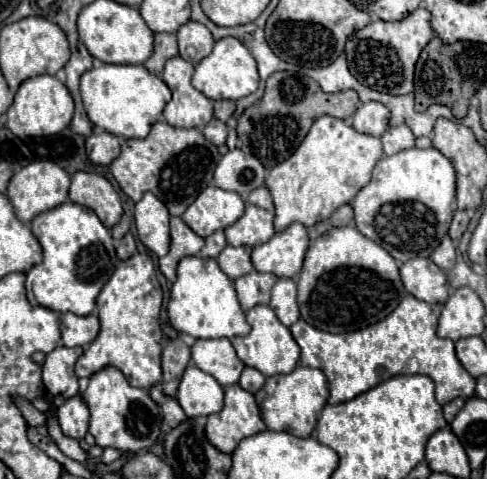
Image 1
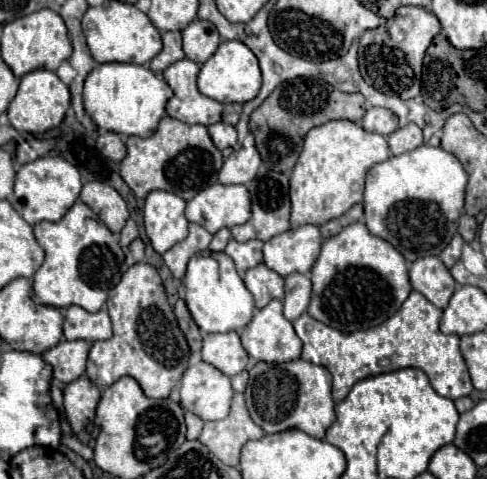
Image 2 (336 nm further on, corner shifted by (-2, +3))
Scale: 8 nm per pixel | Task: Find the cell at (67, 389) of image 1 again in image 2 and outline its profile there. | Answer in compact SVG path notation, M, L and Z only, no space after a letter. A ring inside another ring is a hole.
M61 341L53 349L43 353L45 363L53 367L53 381L63 385L75 381L85 373L89 343L87 341Z

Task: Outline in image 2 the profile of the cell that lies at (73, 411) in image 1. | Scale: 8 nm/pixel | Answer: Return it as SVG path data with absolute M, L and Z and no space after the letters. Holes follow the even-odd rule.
M83 375L73 383L65 385L63 395L67 421L71 423L73 433L79 435L95 419L95 407L99 403L101 391Z

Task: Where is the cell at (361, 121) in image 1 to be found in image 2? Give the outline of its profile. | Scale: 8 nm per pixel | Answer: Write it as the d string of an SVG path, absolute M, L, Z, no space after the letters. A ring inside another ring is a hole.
M369 107L361 125L363 125L365 131L389 135L397 129L397 115L391 113L389 109L385 109L385 107Z

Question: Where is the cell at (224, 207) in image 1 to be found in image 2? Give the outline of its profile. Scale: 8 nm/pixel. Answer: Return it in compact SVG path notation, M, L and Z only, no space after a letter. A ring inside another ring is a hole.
M209 185L187 201L187 219L203 225L209 233L219 229L243 225L251 217L251 201L247 187L237 185Z

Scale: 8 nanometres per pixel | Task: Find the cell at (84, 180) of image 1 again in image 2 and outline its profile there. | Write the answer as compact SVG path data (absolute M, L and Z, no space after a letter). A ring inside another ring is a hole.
M91 181L91 183L85 183L83 189L81 189L81 201L85 205L89 205L93 209L93 213L113 231L113 233L119 233L129 217L129 211L127 211L127 205L125 201L121 199L121 195L101 183L101 181Z

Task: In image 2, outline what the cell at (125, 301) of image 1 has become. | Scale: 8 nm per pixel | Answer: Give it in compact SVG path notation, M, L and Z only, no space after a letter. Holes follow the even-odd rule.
M135 263L133 267L129 267L123 273L121 281L109 291L107 309L113 323L113 337L93 343L85 375L99 389L107 389L119 377L129 375L137 379L147 397L169 397L171 389L179 383L189 365L189 347L175 321L173 307L167 301L157 269L149 263Z

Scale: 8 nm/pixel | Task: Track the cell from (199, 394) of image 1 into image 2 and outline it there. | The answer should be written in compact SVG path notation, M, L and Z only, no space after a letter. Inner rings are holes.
M199 361L187 367L181 379L181 407L199 415L203 421L225 419L233 397L231 381L217 367Z

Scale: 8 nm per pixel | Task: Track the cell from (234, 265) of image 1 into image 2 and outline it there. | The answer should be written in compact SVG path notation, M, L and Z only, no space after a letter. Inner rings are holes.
M231 239L225 247L225 253L235 261L235 267L239 273L245 273L247 269L259 265L263 261L263 255L261 255L261 247L263 247L263 241L245 241L245 243L239 243L235 239Z

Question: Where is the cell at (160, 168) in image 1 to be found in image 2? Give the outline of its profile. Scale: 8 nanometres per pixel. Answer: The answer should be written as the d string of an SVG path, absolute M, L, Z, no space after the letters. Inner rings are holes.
M165 115L151 137L127 139L127 155L121 161L121 177L137 197L147 197L149 191L163 189L189 201L205 187L217 183L221 165L221 151L213 145L205 125L187 125Z

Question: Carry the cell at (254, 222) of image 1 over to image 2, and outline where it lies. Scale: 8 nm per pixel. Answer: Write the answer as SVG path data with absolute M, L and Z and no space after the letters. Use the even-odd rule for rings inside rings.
M265 171L263 175L253 179L253 183L249 183L247 189L251 193L251 219L247 223L231 229L233 239L237 239L237 241L249 241L249 239L269 241L271 237L287 231L289 229L289 211L291 211L287 175L275 173L275 171Z

